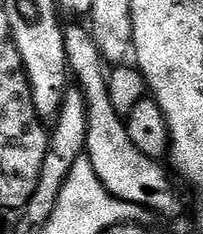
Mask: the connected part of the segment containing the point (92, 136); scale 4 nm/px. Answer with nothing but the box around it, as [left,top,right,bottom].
[64,24,184,217]

